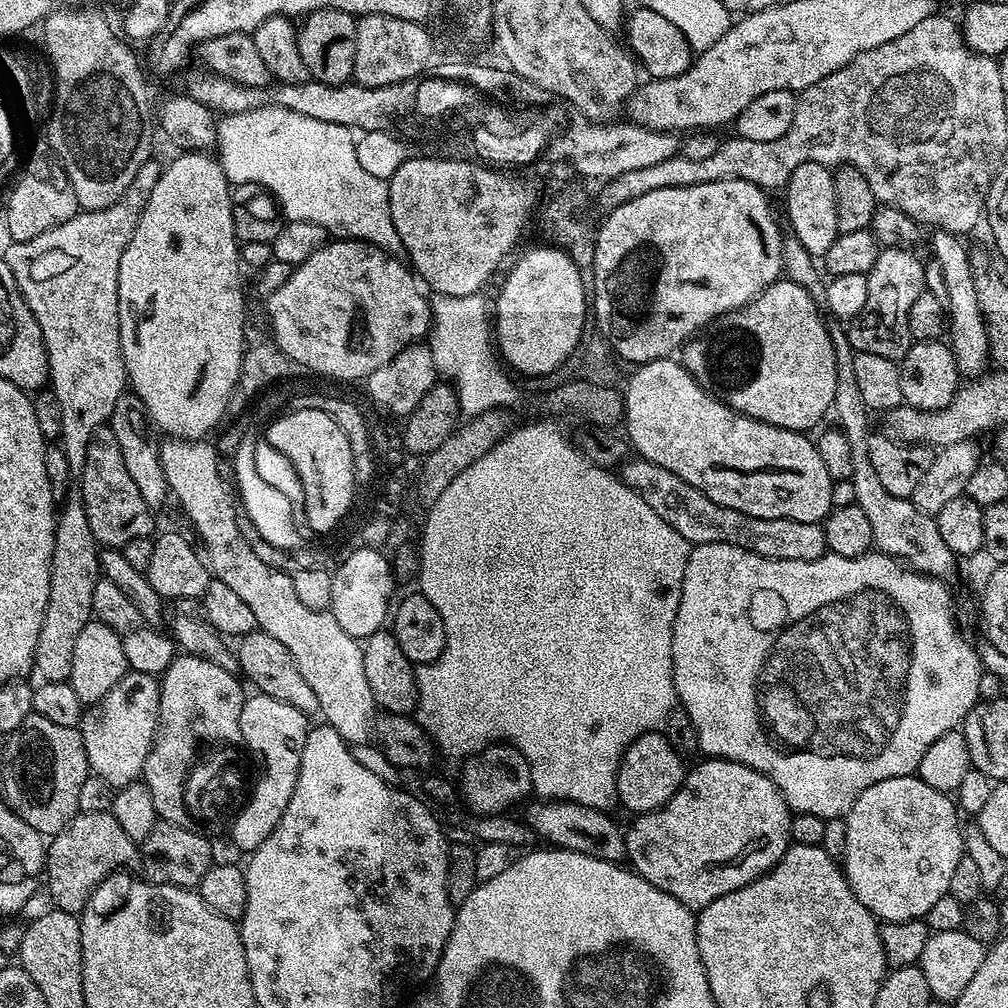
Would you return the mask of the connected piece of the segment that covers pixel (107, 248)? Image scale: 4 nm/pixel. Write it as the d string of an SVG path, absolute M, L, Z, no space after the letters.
M156 158L148 159L138 170L134 182L130 182L126 194L122 194L122 198L118 198L118 202L114 202L114 206L106 206L102 210L94 210L93 212L81 210L76 213L74 218L70 218L66 222L62 222L58 226L54 226L50 230L38 234L38 238L27 240L25 244L9 243L9 248L5 252L2 252L2 259L7 262L10 274L14 274L14 282L18 286L18 290L22 294L26 306L30 306L30 310L38 322L38 330L42 330L42 342L48 355L50 392L51 395L56 397L58 410L62 410L62 430L60 431L58 447L64 451L64 460L68 463L69 470L74 472L74 474L80 474L82 472L83 464L86 462L86 450L90 444L90 438L93 437L94 432L99 427L107 425L111 421L112 410L116 405L116 399L123 395L126 390L126 373L124 371L124 359L122 358L122 346L120 345L120 323L118 322L118 266L120 265L124 248L134 234L134 226L138 226L140 211L146 206L146 202L150 198L150 190L154 190L154 182L158 182L161 171L162 164L159 164Z

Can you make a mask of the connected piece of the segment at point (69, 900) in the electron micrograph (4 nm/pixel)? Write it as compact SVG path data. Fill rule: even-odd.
M77 812L76 816L68 823L59 834L51 837L46 848L46 884L48 880L48 896L53 900L55 907L62 912L73 914L83 913L84 908L90 902L94 890L108 876L117 870L136 870L140 868L140 846L135 840L131 840L122 826L118 826L118 818L114 818L111 812L102 814L86 814Z

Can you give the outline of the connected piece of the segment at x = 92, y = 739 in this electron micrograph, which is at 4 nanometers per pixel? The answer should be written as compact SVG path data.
M125 672L106 698L85 707L84 719L80 721L79 730L91 775L106 778L106 782L110 782L115 789L137 783L152 749L152 741L156 739L159 723L159 679L141 672Z

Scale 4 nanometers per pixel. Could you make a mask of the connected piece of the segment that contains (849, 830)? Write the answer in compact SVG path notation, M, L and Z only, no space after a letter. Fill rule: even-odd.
M919 775L886 778L886 782L874 782L874 786L866 786L866 790L862 790L862 794L858 794L854 806L848 811L846 817L846 850L842 857L842 867L850 890L854 890L854 898L858 898L858 902L862 902L862 906L866 906L866 910L870 910L880 922L902 922L903 920L918 920L927 917L930 906L934 906L934 902L938 902L938 898L948 895L950 877L953 876L958 862L965 855L964 833L960 818L962 819L962 816L953 797L947 792L934 790L934 786L926 786L926 782L922 782Z

